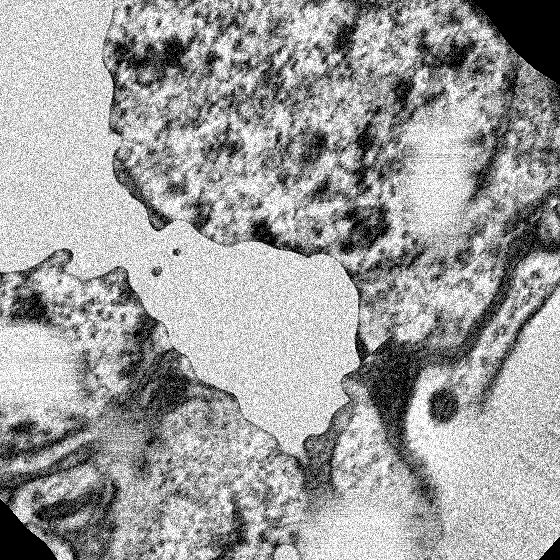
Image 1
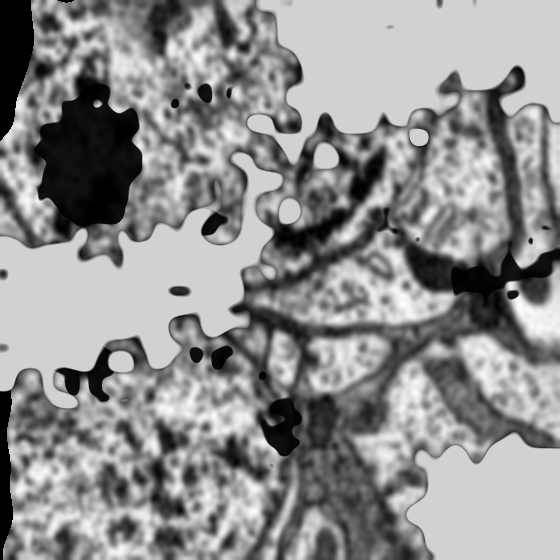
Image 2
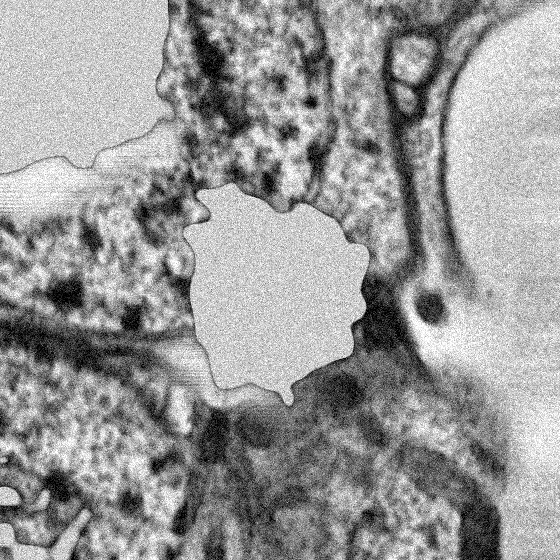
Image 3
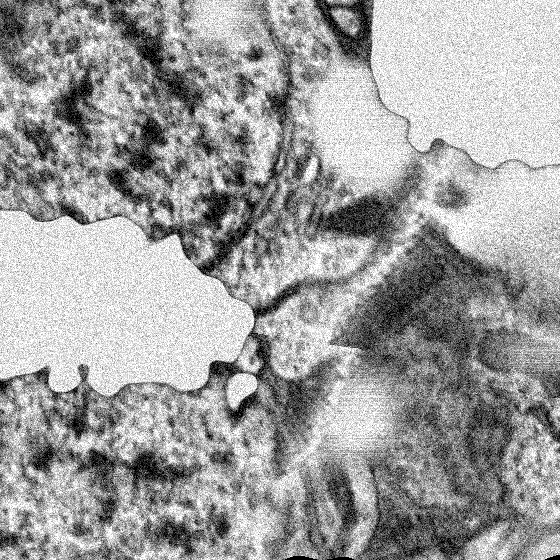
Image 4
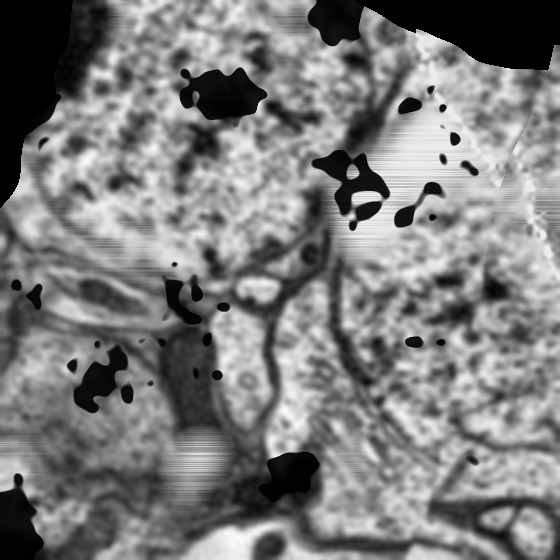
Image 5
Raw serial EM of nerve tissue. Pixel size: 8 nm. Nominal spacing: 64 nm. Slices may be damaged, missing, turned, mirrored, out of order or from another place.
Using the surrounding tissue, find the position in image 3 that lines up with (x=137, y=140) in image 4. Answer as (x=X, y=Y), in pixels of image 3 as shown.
(x=175, y=186)

